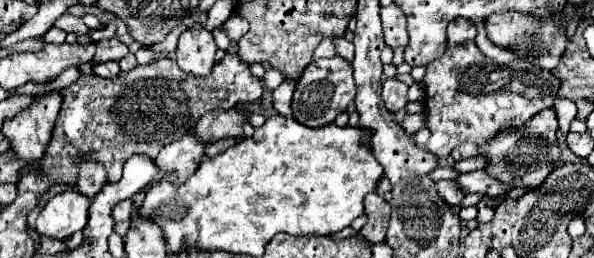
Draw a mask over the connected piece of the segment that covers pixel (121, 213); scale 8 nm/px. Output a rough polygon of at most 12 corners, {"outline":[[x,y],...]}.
{"outline":[[134,202],[116,204],[112,210],[114,220],[130,220]]}

